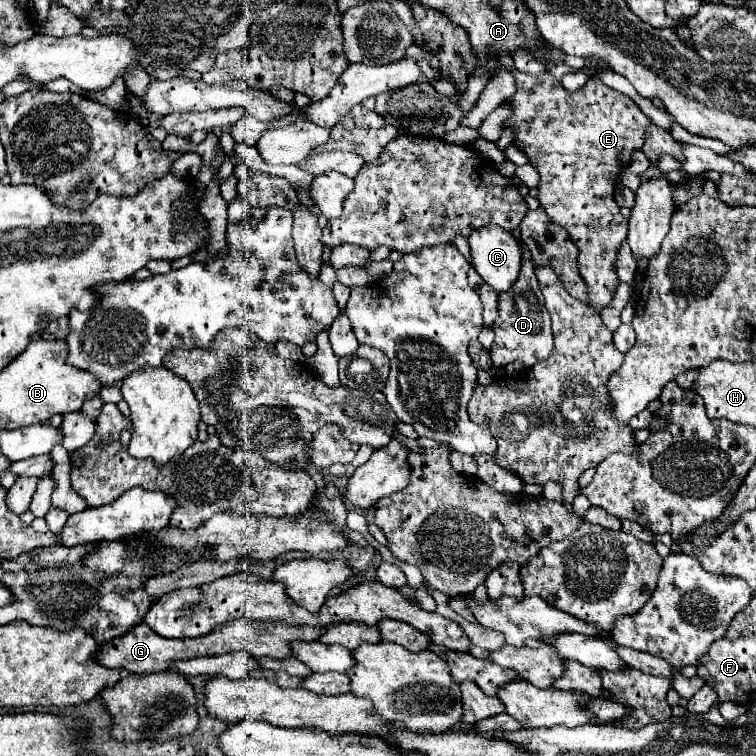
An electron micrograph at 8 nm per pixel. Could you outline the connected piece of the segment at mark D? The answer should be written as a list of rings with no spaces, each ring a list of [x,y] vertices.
[[[523,245],[523,269],[515,285],[499,295],[499,317],[493,323],[495,341],[491,345],[491,359],[495,367],[505,367],[511,361],[521,361],[527,369],[537,365],[537,361],[545,361],[553,351],[553,331],[551,331],[551,317],[545,309],[543,293],[539,289],[535,277],[535,265],[531,261],[529,249]]]

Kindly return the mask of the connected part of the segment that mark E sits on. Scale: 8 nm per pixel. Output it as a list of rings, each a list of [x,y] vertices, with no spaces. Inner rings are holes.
[[[513,71],[517,81],[517,91],[513,95],[513,111],[515,115],[509,119],[509,127],[515,129],[515,145],[527,155],[529,163],[539,171],[541,183],[539,183],[539,203],[547,211],[547,215],[563,225],[571,241],[579,249],[577,265],[583,281],[587,283],[587,303],[597,313],[601,313],[605,307],[611,305],[619,277],[617,277],[617,253],[621,243],[627,237],[627,219],[619,213],[617,203],[613,201],[615,185],[609,181],[609,175],[617,175],[621,169],[629,165],[631,153],[643,147],[645,141],[645,129],[651,123],[649,117],[637,107],[633,99],[627,95],[607,87],[601,79],[593,77],[585,83],[585,87],[577,93],[567,93],[553,75],[545,73],[539,79],[533,75],[525,75],[519,71]]]

